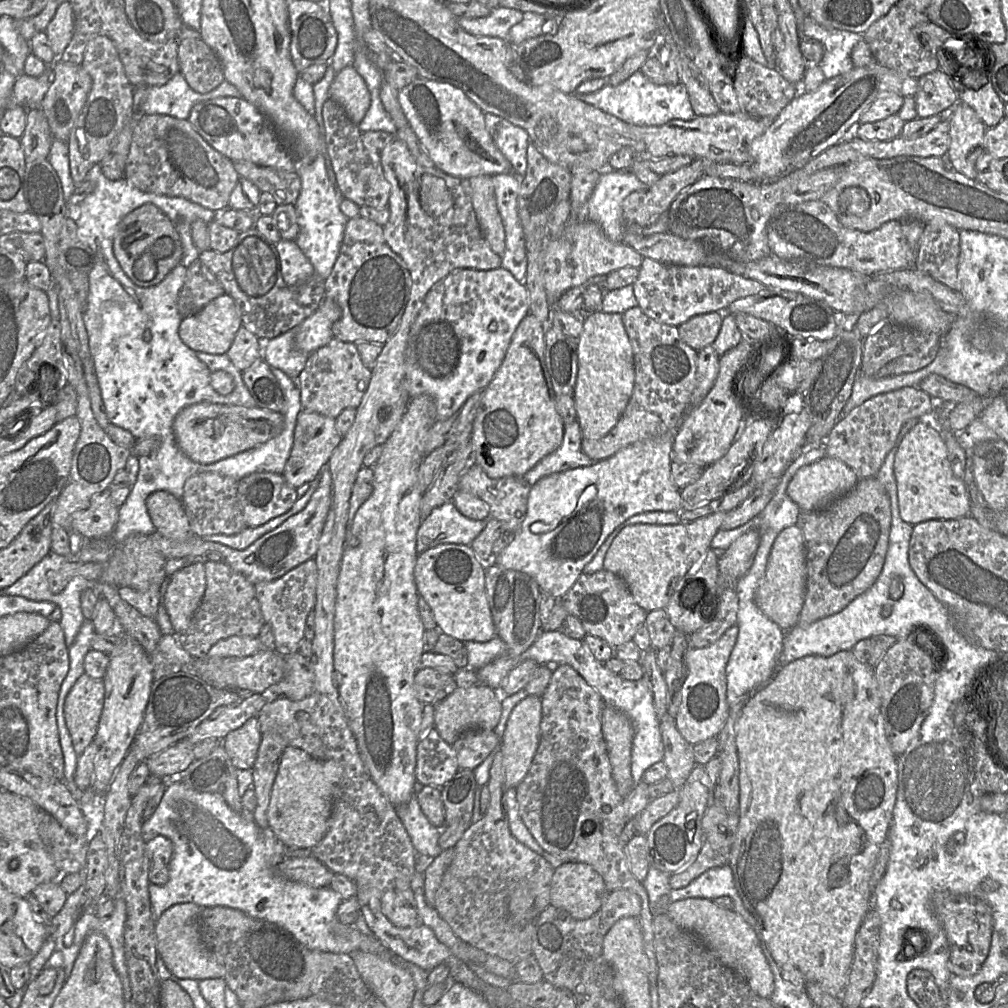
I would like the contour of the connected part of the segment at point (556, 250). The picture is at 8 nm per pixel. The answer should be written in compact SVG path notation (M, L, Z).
M575 221L567 223L564 232L557 237L549 237L543 251L543 276L549 301L557 304L559 298L568 290L585 285L588 280L597 275L608 275L624 267L639 268L643 256L625 242L610 240L594 222Z

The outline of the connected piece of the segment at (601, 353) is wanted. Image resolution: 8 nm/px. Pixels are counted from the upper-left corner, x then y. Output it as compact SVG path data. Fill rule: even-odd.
M588 313L578 339L578 375L574 388L582 438L601 438L616 426L631 399L634 385L634 353L622 314Z

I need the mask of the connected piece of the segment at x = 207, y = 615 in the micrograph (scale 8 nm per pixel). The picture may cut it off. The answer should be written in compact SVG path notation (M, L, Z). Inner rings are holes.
M204 561L206 589L187 631L178 636L179 643L194 658L205 658L219 641L231 636L257 637L266 624L255 585L225 562Z

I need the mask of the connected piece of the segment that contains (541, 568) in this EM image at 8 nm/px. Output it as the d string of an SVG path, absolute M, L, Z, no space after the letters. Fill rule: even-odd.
M678 427L671 429L660 436L638 441L619 450L610 458L595 462L591 466L579 467L563 472L554 473L540 479L535 485L532 486L530 490L527 502L527 513L523 523L521 524L518 531L514 533L512 542L499 554L495 555L492 559L492 562L506 569L516 570L528 574L536 580L542 591L551 594L556 599L561 599L572 588L577 579L583 573L585 566L591 562L607 538L626 520L634 515L651 511L676 513L680 513L682 511L681 490L675 485L671 473L671 464L673 461L673 444L677 430Z

